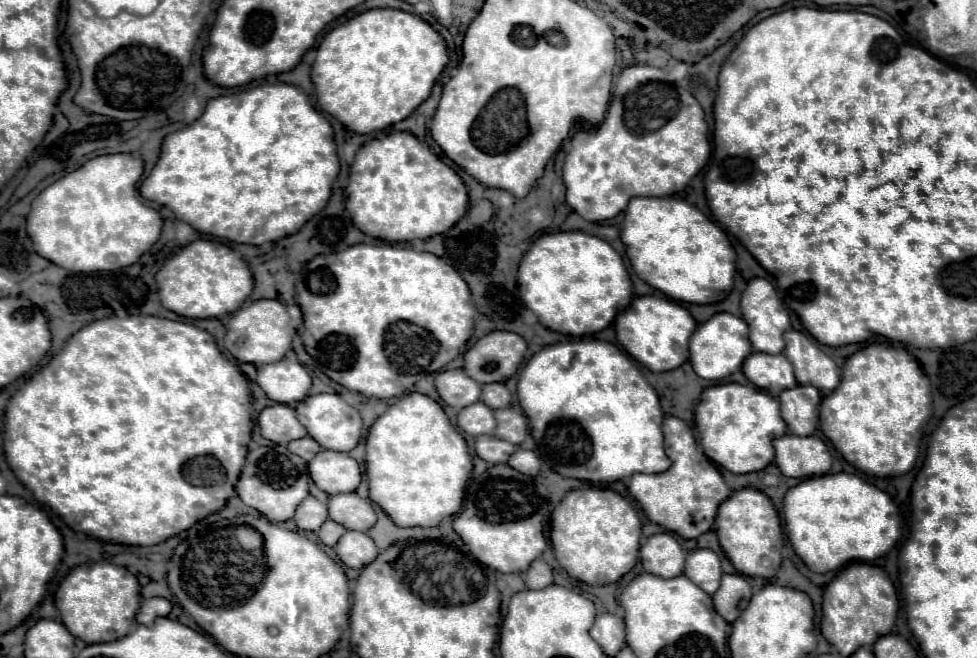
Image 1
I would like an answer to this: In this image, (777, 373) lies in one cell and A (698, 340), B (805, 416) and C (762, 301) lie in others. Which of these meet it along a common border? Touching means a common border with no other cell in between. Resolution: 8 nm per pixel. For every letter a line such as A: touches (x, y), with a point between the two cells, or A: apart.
A: touches (745, 359)
B: touches (787, 388)
C: touches (767, 351)

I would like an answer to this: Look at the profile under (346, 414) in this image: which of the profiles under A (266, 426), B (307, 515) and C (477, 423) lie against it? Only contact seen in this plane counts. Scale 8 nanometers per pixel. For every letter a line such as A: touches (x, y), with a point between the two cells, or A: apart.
A: touches (299, 420)
B: apart
C: apart

